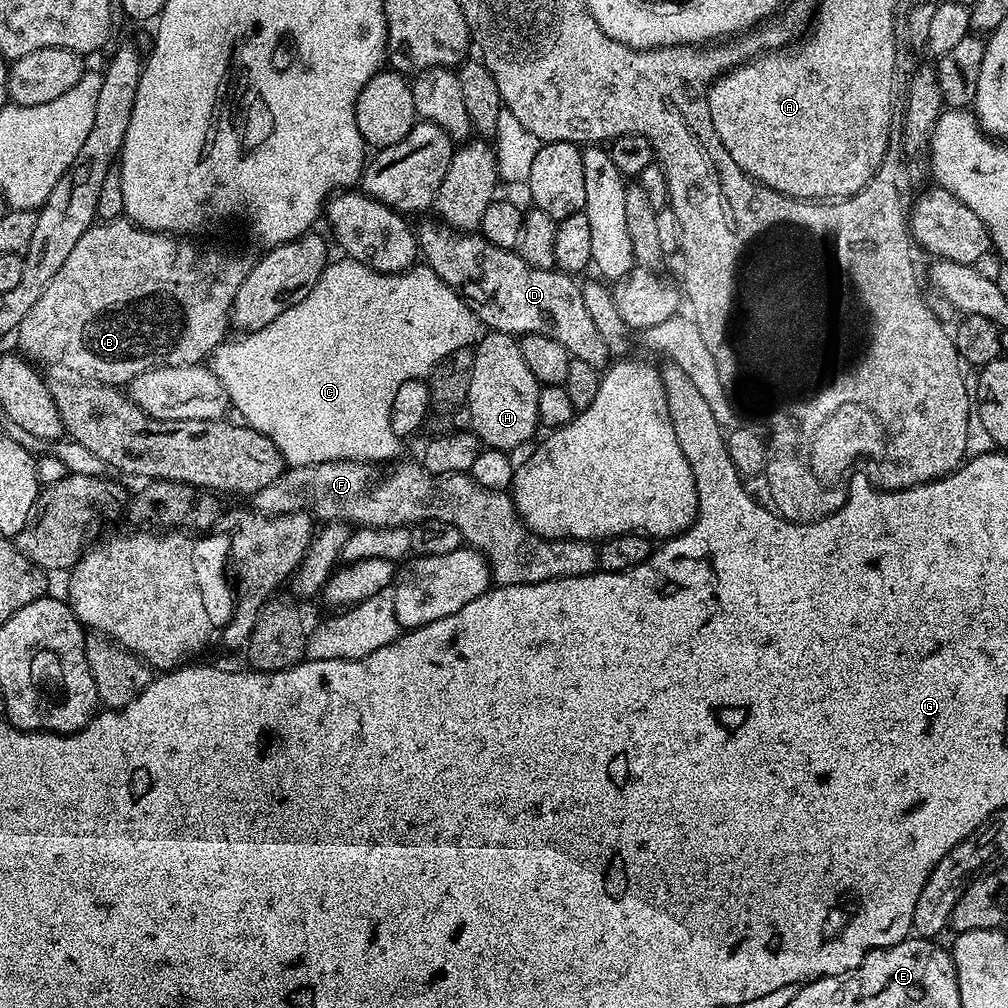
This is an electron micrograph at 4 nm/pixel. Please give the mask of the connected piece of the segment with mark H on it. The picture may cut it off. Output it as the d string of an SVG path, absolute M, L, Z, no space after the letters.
M489 331L481 335L474 351L474 370L470 374L470 390L466 401L468 420L472 423L469 424L471 431L475 432L481 445L501 450L520 448L535 434L536 428L541 427L538 418L538 394L542 385L534 378L534 374L530 374L530 366L526 366L526 358L522 358L520 341L515 335Z

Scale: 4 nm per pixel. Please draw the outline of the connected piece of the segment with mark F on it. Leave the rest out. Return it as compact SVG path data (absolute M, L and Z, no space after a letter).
M353 460L322 462L310 466L289 467L270 486L256 493L254 504L269 516L281 516L287 512L309 512L320 522L343 522L361 528L385 528L419 526L425 522L448 524L462 534L464 544L471 546L484 555L488 561L488 571L493 585L537 584L547 580L557 580L567 576L591 576L597 571L595 543L586 540L547 540L545 536L534 534L516 512L516 503L508 492L495 492L478 486L471 475L459 472L449 476L430 474L423 463L400 464L393 472L376 480L373 465L359 464Z

